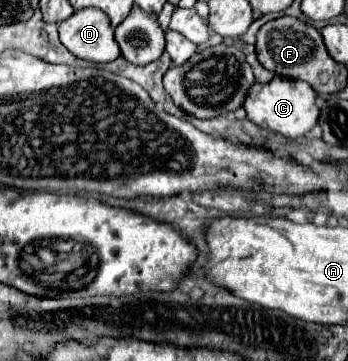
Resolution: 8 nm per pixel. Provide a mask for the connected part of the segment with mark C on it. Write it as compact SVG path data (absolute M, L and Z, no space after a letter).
M275 76L267 84L253 84L247 92L243 108L247 112L247 118L251 122L255 122L257 126L279 132L287 138L301 138L317 124L319 108L315 106L315 98L317 98L317 94L313 92L313 88L307 82Z

